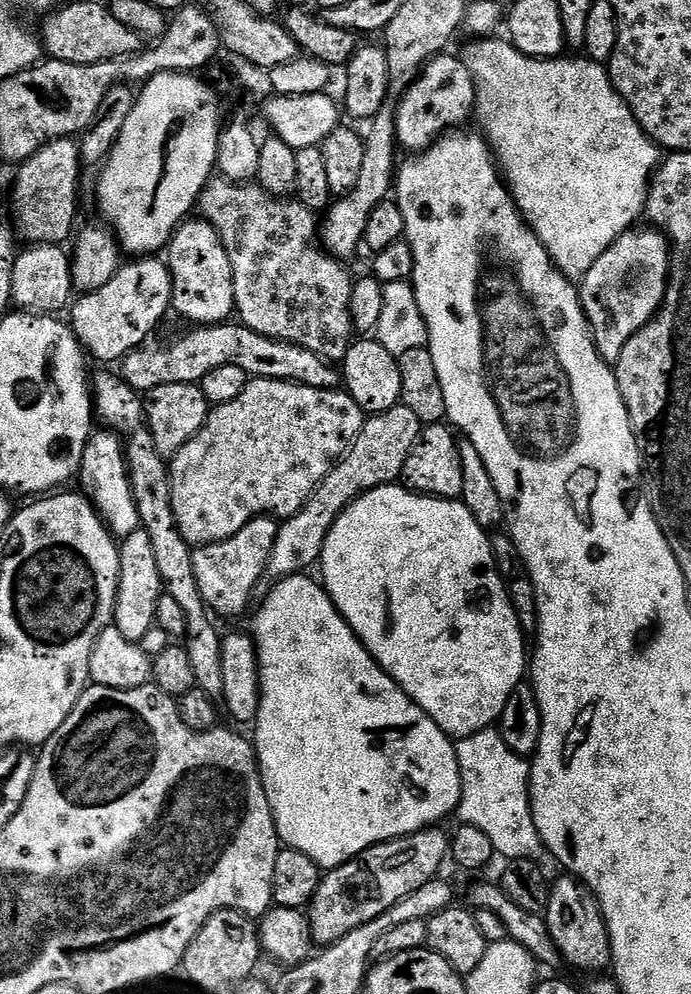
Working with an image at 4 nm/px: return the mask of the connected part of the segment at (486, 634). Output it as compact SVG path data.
M399 483L383 484L380 488L365 492L345 508L344 513L329 530L326 542L322 545L319 568L324 575L322 583L328 596L342 614L344 621L364 643L369 654L378 661L387 676L394 678L397 686L414 703L426 710L426 714L446 735L453 738L469 736L483 728L491 728L499 721L502 706L506 706L506 698L510 698L510 694L514 694L516 687L525 679L526 669L530 664L529 653L524 653L526 633L520 628L518 618L514 614L505 577L496 563L495 554L492 553L489 533L482 526L478 526L478 522L474 522L474 514L470 514L470 510L466 510L466 506L460 500L439 500L436 496L420 496Z

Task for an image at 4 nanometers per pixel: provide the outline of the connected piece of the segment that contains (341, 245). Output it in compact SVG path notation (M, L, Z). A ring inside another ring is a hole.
M391 103L382 106L378 114L367 125L368 136L363 137L364 153L362 154L362 170L358 174L358 182L350 194L339 197L327 209L322 220L322 244L329 256L336 257L341 262L348 259L364 243L366 221L370 218L370 210L378 206L378 202L389 199L394 188L394 173L398 167L396 152L398 141L396 139L396 109ZM325 218L325 220L324 220Z

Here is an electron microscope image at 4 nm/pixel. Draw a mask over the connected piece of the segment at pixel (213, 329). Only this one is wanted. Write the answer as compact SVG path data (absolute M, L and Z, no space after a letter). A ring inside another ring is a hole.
M239 322L196 326L188 331L192 332L178 337L165 348L141 346L135 352L128 353L118 364L120 379L135 392L146 394L158 386L199 384L202 378L206 378L206 374L210 374L210 370L218 370L218 366L238 366L246 370L249 378L291 380L294 384L329 390L341 387L342 376L335 363L323 360L305 348L251 332Z

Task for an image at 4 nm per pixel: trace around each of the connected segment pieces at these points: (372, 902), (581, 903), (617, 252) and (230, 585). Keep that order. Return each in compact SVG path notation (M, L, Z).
M433 826L411 832L409 836L400 836L397 840L387 840L367 848L350 862L325 871L306 909L313 941L320 946L338 942L346 938L350 930L358 930L358 926L374 922L378 914L386 914L390 906L402 902L414 894L414 890L422 890L426 882L437 879L441 875L440 867L450 856L450 836L442 829Z
M561 875L561 880L548 890L548 911L543 919L548 924L550 938L558 946L560 959L565 965L587 974L604 974L612 966L612 947L606 930L606 922L592 891L575 876Z
M644 226L641 232L629 230L613 242L590 266L590 270L579 281L580 305L592 331L592 341L598 354L613 366L618 362L626 342L642 330L656 316L664 304L668 289L670 267L670 241L663 232Z
M255 516L250 522L246 522L246 526L242 526L242 530L238 530L238 534L222 542L199 545L193 551L194 578L198 578L198 590L204 603L217 617L240 616L247 610L256 583L265 579L277 527L277 521L273 517Z

